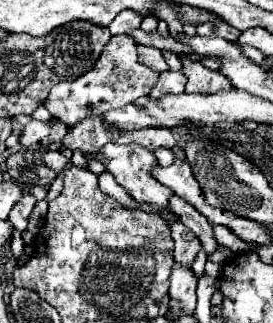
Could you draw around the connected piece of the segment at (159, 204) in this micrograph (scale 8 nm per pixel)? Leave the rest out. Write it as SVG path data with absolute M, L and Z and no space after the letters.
M108 143L108 145L104 147L104 151L100 151L100 155L96 155L94 159L104 159L106 169L116 177L116 181L126 189L126 193L128 193L134 201L138 201L138 203L148 203L148 205L156 207L156 209L158 209L158 215L160 215L168 225L172 225L174 221L178 221L178 217L176 217L176 215L172 213L172 209L170 209L170 197L172 197L174 193L172 193L168 187L164 187L162 183L158 183L158 181L154 179L154 175L152 175L152 171L154 171L156 165L158 165L158 161L156 161L156 157L154 157L152 151L148 151L148 149L144 149L144 147L136 145L136 143L132 143L132 145Z

